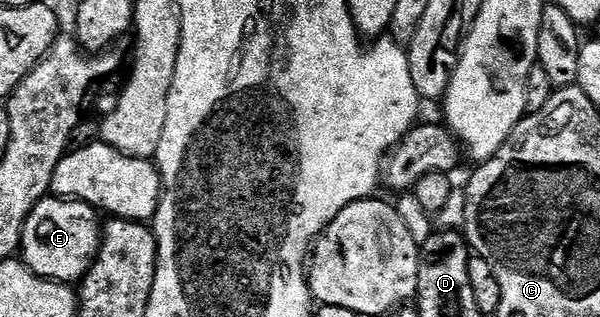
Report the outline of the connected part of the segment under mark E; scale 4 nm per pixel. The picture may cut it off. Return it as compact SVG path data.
M53 196L42 198L32 208L22 229L21 261L40 278L67 284L77 283L85 278L102 246L103 223L98 222L98 218L99 211L87 202Z

